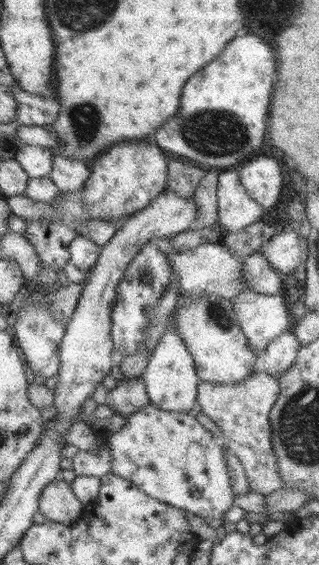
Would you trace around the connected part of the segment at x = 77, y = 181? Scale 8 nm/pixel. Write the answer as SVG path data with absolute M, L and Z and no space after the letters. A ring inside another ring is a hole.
M53 155L53 168L49 178L62 193L81 191L91 176L89 164L64 155Z

